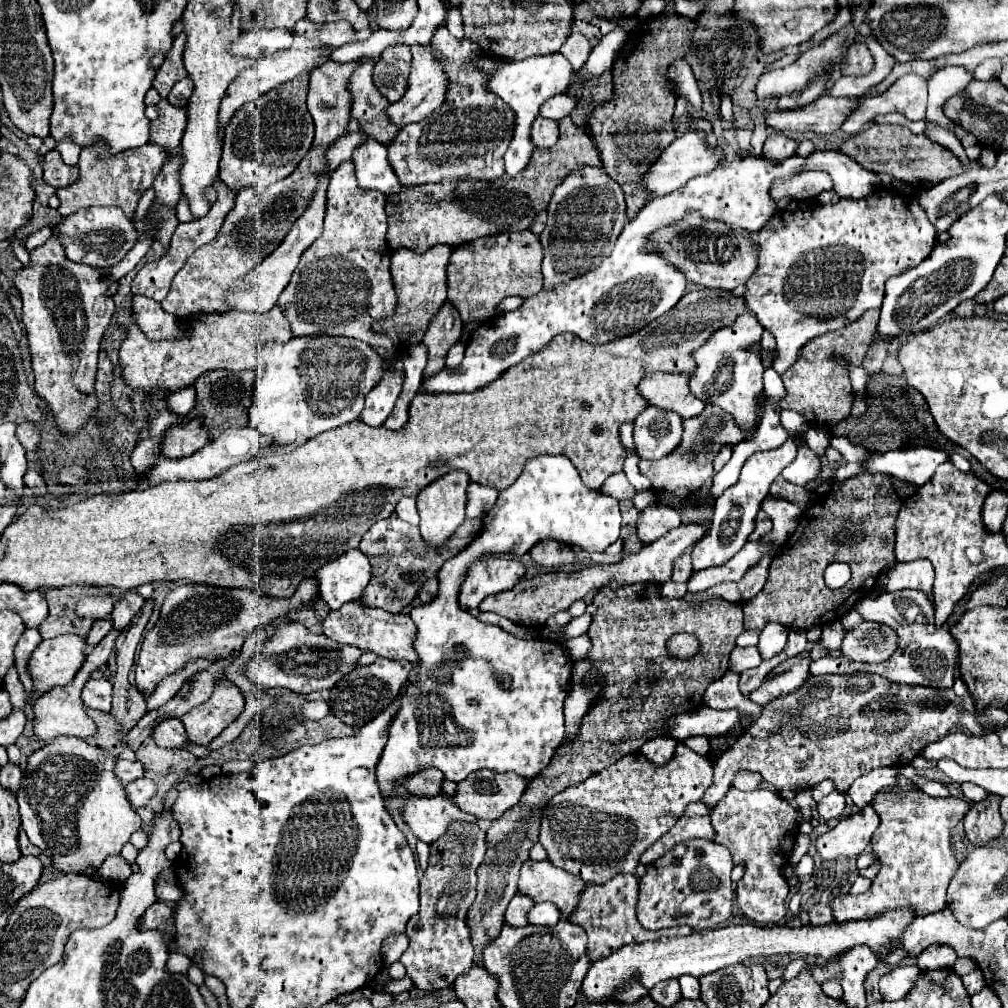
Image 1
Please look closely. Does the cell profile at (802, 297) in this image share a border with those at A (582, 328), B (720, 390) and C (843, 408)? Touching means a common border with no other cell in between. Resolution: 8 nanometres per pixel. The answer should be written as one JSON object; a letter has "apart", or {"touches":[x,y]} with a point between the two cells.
{"A":{"touches":[862,196]},"B":{"touches":[756,318]},"C":{"touches":[826,332]}}

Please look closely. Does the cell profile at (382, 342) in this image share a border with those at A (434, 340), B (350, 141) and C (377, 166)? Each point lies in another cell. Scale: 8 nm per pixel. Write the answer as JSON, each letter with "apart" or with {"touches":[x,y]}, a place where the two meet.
{"A":"apart","B":{"touches":[340,164]},"C":{"touches":[357,183]}}

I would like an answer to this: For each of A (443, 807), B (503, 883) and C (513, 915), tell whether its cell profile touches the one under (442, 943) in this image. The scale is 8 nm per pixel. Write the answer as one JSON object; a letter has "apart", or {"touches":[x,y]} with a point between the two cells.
{"A":{"touches":[451,827]},"B":{"touches":[474,900]},"C":"apart"}

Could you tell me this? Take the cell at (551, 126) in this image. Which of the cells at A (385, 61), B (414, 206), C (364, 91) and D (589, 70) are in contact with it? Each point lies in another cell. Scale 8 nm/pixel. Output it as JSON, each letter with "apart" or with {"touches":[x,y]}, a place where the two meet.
{"A":"apart","B":{"touches":[555,141]},"C":"apart","D":"apart"}

